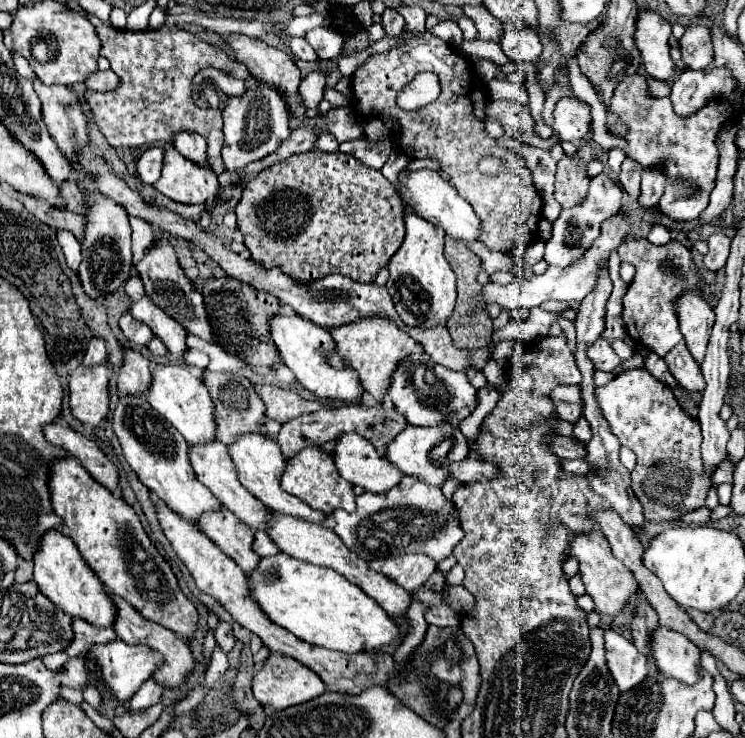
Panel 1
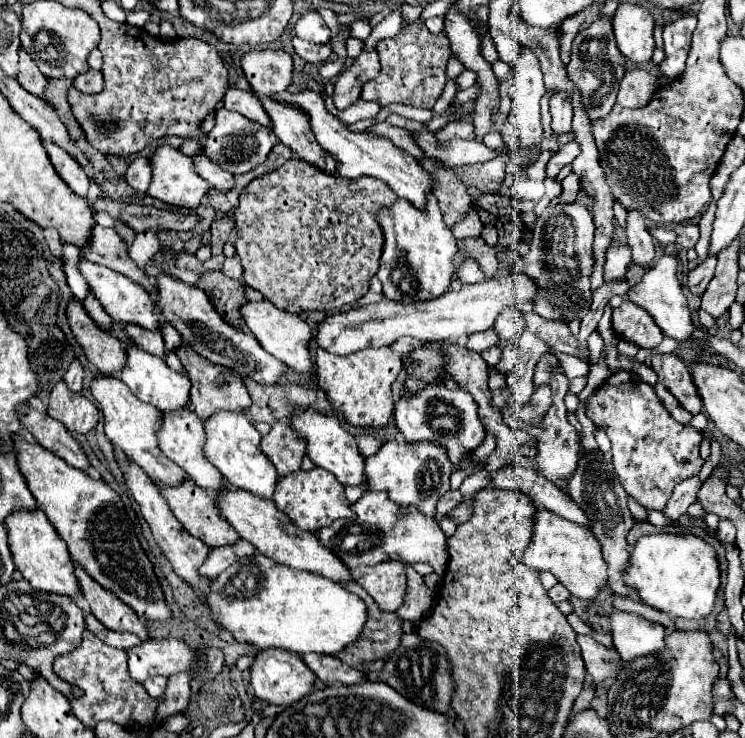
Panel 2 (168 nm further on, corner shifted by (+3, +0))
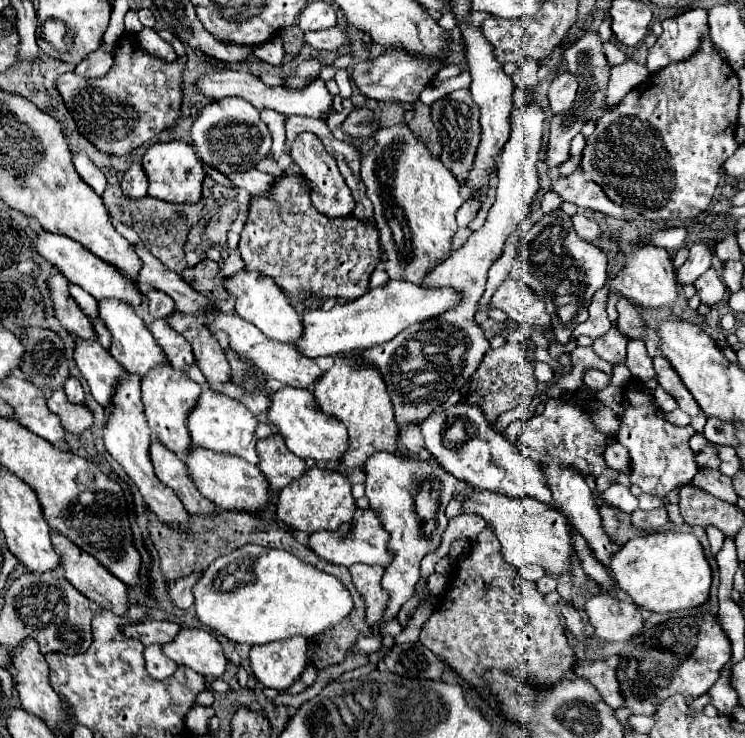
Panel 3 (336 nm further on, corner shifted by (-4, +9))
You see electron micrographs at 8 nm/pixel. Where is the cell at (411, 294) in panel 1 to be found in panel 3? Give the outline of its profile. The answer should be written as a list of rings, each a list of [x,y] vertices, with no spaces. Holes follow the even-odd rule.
[[[408,126],[382,128],[374,140],[376,146],[362,160],[362,180],[366,184],[366,196],[374,204],[374,220],[386,250],[384,268],[394,280],[424,284],[428,272],[452,252],[452,236],[458,230],[454,216],[464,202],[460,184],[416,140]]]

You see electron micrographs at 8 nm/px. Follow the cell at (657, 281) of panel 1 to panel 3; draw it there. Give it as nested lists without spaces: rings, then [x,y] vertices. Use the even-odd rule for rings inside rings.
[[[620,298],[616,304],[618,310],[618,328],[628,338],[644,338],[646,334],[646,322],[638,314],[636,306],[628,298]]]

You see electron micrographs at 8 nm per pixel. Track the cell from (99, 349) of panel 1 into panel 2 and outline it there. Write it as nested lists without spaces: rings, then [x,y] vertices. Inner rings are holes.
[[[75,361],[75,363],[67,369],[67,373],[65,373],[65,377],[63,377],[63,383],[65,383],[71,391],[81,391],[81,389],[83,389],[83,367],[81,367],[79,361]]]

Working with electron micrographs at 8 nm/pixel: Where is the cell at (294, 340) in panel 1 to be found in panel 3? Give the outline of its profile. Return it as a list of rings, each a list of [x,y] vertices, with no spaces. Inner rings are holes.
[[[242,270],[236,276],[230,276],[226,280],[226,290],[236,298],[236,314],[244,320],[252,322],[258,330],[262,330],[270,340],[294,344],[298,338],[302,338],[302,318],[286,298],[284,290],[270,278],[262,276],[260,272],[248,272]]]

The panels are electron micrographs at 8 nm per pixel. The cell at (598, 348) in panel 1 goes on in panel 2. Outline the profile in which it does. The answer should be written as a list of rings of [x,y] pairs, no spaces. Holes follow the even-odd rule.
[[[535,313],[525,315],[525,327],[543,339],[551,349],[567,355],[577,353],[577,339],[571,337],[565,321],[547,321]]]

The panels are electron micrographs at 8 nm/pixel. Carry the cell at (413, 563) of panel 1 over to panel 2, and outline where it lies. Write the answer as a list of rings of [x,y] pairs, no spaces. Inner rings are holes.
[[[383,561],[375,567],[355,567],[351,577],[359,583],[383,611],[397,611],[405,595],[405,563]]]

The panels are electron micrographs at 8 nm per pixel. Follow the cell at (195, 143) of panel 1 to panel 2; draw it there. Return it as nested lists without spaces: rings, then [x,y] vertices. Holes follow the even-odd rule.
[[[199,151],[195,157],[193,157],[193,163],[195,163],[195,169],[197,173],[213,187],[217,189],[219,193],[229,193],[235,189],[235,179],[231,173],[223,171],[221,167],[217,167],[203,151]]]

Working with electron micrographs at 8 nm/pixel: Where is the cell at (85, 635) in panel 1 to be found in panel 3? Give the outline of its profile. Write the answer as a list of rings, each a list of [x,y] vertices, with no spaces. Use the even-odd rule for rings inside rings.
[[[144,620],[136,624],[128,624],[124,628],[124,634],[130,638],[140,640],[144,646],[150,644],[162,644],[166,640],[172,640],[178,634],[180,626],[166,620]]]

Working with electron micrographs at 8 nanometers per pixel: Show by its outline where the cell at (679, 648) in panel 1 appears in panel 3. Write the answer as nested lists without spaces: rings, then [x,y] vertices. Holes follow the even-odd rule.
[[[598,594],[586,602],[586,614],[596,634],[606,642],[626,642],[644,628],[646,618],[634,602]]]

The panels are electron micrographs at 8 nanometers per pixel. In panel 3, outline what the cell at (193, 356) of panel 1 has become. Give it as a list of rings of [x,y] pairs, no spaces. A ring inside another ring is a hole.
[[[158,290],[148,292],[148,308],[150,308],[152,318],[162,318],[162,320],[168,320],[176,310],[174,300],[170,300],[170,296],[166,296]]]

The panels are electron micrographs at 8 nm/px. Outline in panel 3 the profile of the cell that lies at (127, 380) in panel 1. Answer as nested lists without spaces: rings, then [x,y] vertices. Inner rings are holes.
[[[56,274],[48,282],[48,286],[50,286],[56,318],[60,320],[60,324],[76,338],[96,340],[96,332],[94,332],[92,320],[82,312],[82,308],[74,302],[74,298],[68,292],[68,280],[62,274]]]

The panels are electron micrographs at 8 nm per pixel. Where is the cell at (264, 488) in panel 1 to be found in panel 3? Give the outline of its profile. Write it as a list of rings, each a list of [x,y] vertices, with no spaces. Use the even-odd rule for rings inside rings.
[[[204,386],[202,396],[198,398],[198,404],[194,408],[194,414],[190,414],[188,420],[188,428],[190,428],[190,436],[192,436],[192,444],[200,446],[200,448],[208,448],[220,454],[230,454],[230,456],[238,456],[250,464],[258,464],[258,452],[256,452],[256,424],[258,418],[238,400],[216,392],[208,386]]]

